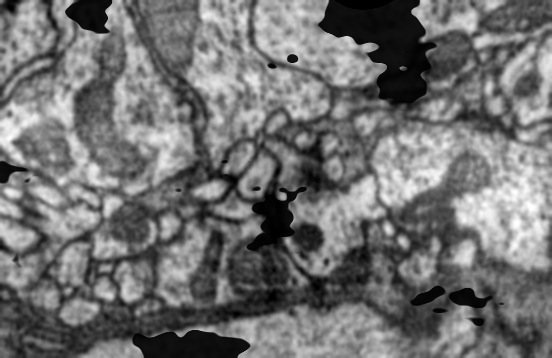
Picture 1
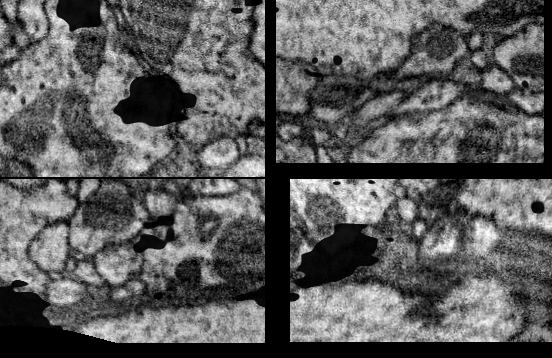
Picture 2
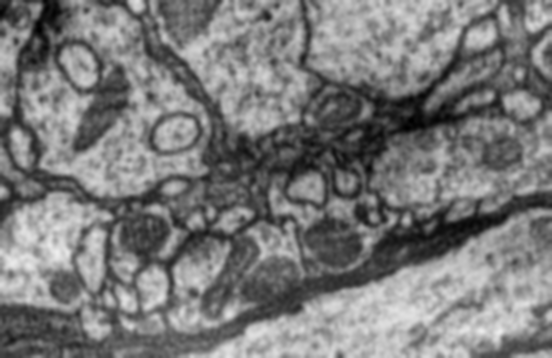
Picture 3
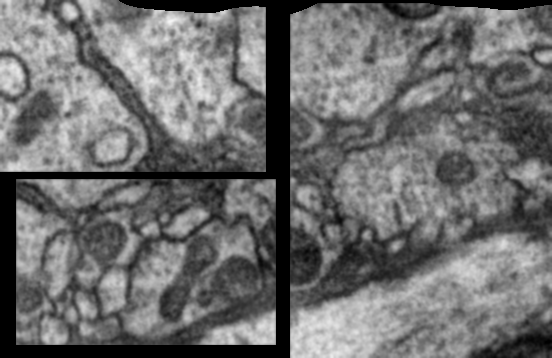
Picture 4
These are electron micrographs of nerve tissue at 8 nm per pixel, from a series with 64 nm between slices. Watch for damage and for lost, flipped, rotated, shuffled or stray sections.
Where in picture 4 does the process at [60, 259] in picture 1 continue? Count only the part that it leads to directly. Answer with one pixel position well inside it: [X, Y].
[61, 255]

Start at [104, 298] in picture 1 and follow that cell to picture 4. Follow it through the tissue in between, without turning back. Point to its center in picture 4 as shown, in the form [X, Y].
[87, 302]

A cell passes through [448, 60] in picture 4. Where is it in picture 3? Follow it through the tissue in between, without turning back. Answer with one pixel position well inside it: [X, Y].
[480, 37]

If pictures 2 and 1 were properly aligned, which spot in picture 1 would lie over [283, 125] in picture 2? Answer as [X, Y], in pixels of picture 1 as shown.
[299, 132]

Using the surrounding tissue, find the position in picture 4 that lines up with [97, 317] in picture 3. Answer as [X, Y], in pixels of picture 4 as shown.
[55, 326]

